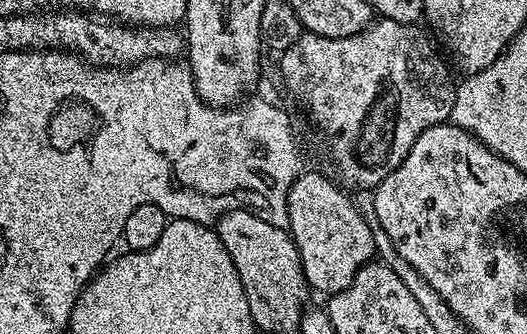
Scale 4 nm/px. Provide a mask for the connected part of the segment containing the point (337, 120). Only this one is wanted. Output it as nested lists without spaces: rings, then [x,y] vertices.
[[[378,17],[370,26],[365,27],[360,33],[356,33],[352,37],[333,39],[332,37],[304,33],[291,48],[281,52],[282,79],[286,82],[287,89],[310,110],[311,117],[318,122],[319,129],[326,134],[326,143],[330,146],[330,155],[334,158],[339,173],[348,182],[355,183],[355,188],[373,189],[379,187],[384,181],[384,177],[388,177],[388,173],[395,171],[400,165],[400,161],[404,161],[404,157],[408,157],[408,149],[412,149],[412,145],[416,145],[416,137],[420,137],[420,133],[424,133],[424,129],[432,129],[432,125],[440,125],[450,118],[456,83],[455,80],[450,80],[450,71],[446,68],[445,61],[438,56],[437,49],[430,44],[429,37],[431,38],[431,36],[425,30],[422,32],[420,28],[421,26],[413,23],[401,23]]]

